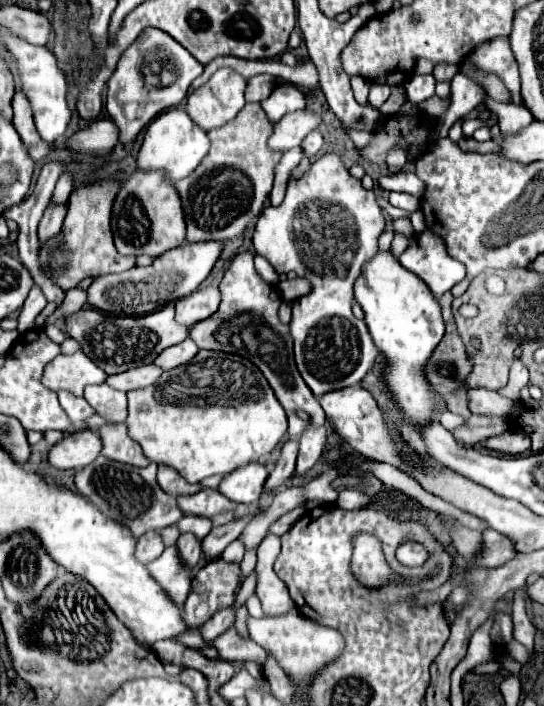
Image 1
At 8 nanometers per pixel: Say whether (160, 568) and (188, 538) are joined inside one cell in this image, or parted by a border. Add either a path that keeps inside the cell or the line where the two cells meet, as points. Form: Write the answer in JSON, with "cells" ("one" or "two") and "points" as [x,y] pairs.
{"cells":"two","points":[[175,545],[178,551],[179,559],[181,559],[181,563],[185,565],[185,567],[188,567],[189,569],[192,569],[194,571]]}

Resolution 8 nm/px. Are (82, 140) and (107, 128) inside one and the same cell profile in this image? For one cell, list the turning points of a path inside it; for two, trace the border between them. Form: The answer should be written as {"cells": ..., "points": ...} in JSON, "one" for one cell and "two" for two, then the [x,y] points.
{"cells":"one","points":[[94,137]]}

